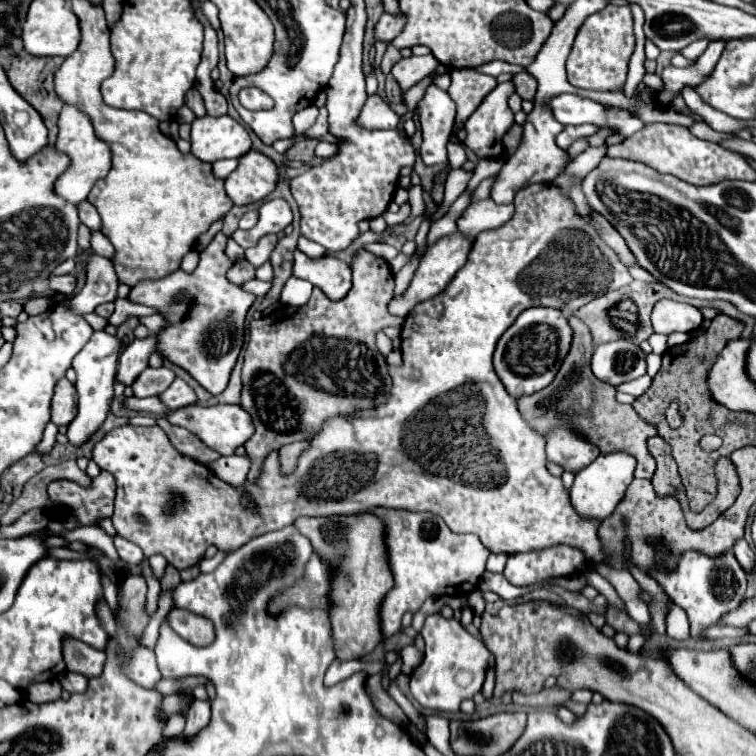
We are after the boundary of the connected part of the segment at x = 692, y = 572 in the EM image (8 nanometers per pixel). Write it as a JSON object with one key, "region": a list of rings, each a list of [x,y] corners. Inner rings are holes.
{"region":[[[689,551],[681,555],[675,569],[665,569],[663,565],[657,565],[649,571],[649,577],[661,585],[661,589],[669,595],[669,599],[675,605],[687,611],[689,623],[691,623],[691,635],[697,639],[701,637],[701,631],[705,627],[715,623],[725,611],[735,609],[743,601],[743,593],[747,585],[745,571],[741,569],[741,565],[737,563],[731,551],[721,553],[717,557]]]}

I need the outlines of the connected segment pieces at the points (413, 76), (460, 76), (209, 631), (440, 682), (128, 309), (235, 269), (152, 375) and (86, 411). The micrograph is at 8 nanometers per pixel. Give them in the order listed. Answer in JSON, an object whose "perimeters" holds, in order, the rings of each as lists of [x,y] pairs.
{"perimeters":[[[[433,55],[409,57],[409,59],[401,59],[399,63],[395,63],[391,73],[395,75],[395,79],[401,85],[401,89],[407,91],[415,83],[419,83],[423,77],[431,75],[437,65],[439,65],[439,61]]],[[[451,69],[451,87],[449,95],[457,103],[457,117],[453,133],[463,129],[469,115],[479,107],[479,103],[493,91],[497,85],[495,77],[483,75],[475,69]]],[[[173,609],[167,617],[171,629],[183,637],[185,641],[189,641],[191,645],[211,645],[215,639],[215,629],[213,623],[201,615],[195,615],[191,611],[185,609]]],[[[439,613],[427,617],[421,635],[425,639],[425,657],[423,663],[411,673],[411,695],[429,711],[455,713],[459,711],[459,703],[463,699],[471,699],[481,691],[485,671],[495,663],[495,659],[481,639],[469,635],[459,621],[445,619]]],[[[117,299],[115,301],[115,311],[109,317],[109,323],[111,325],[121,325],[129,317],[145,317],[145,315],[151,315],[151,313],[155,313],[155,309],[151,309],[151,307],[145,305],[139,305],[139,303],[133,303],[129,299]]],[[[239,261],[239,263],[235,263],[235,265],[229,269],[227,277],[229,277],[229,281],[233,281],[233,283],[237,283],[237,285],[243,285],[245,281],[249,281],[249,279],[255,277],[255,267],[249,265],[247,261]]],[[[147,367],[137,381],[133,383],[133,395],[135,397],[151,397],[151,395],[159,395],[161,391],[165,391],[171,383],[173,383],[175,375],[171,369],[167,367],[159,367],[159,369],[151,369]]],[[[95,331],[87,345],[79,351],[73,361],[73,369],[77,371],[77,393],[79,393],[79,413],[71,421],[67,437],[73,447],[81,447],[91,439],[91,435],[103,425],[109,415],[109,407],[113,401],[113,379],[117,369],[117,357],[121,351],[121,339],[117,335],[109,335],[105,331]]]]}

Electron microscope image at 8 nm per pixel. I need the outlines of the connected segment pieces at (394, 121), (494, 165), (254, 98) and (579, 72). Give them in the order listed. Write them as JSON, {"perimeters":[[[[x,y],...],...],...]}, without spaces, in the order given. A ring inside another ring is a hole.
{"perimeters":[[[[373,95],[373,97],[367,97],[361,109],[359,123],[365,129],[397,129],[399,117],[379,95]]],[[[491,158],[479,160],[474,174],[468,183],[467,189],[473,191],[483,179],[497,175],[501,167],[503,167],[504,161],[502,159],[499,159],[499,162],[496,161],[496,159],[494,160]]],[[[255,87],[241,89],[239,101],[245,109],[271,109],[273,107],[273,99],[267,93],[263,93],[261,89],[255,89]]],[[[609,5],[607,9],[593,13],[591,19],[579,29],[573,49],[567,59],[567,79],[573,87],[591,91],[623,91],[627,79],[627,63],[635,49],[633,13],[629,7]],[[601,15],[601,19],[597,19]]]]}

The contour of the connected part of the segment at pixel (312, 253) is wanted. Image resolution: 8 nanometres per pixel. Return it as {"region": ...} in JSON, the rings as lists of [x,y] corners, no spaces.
{"region":[[[301,237],[301,239],[299,239],[297,249],[299,249],[299,251],[303,251],[307,257],[311,258],[318,258],[327,254],[324,247],[313,241],[309,241],[309,239],[305,239],[305,237]]]}

